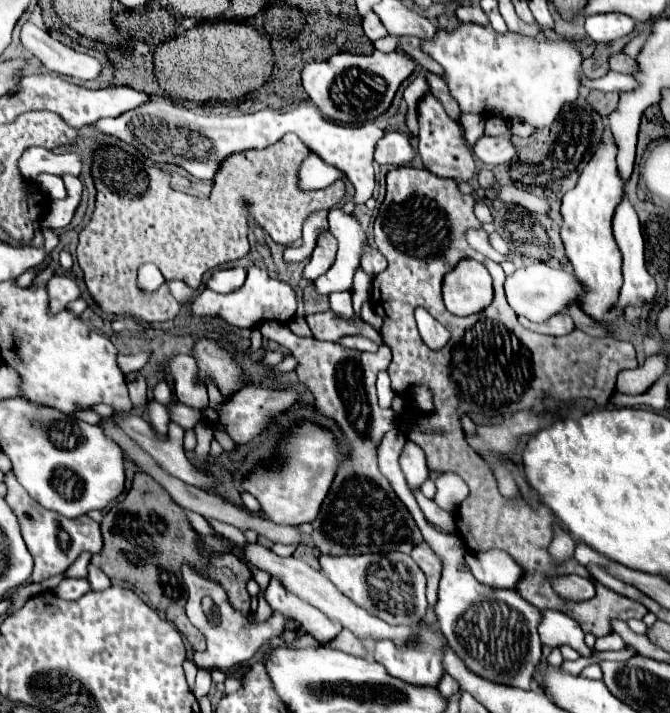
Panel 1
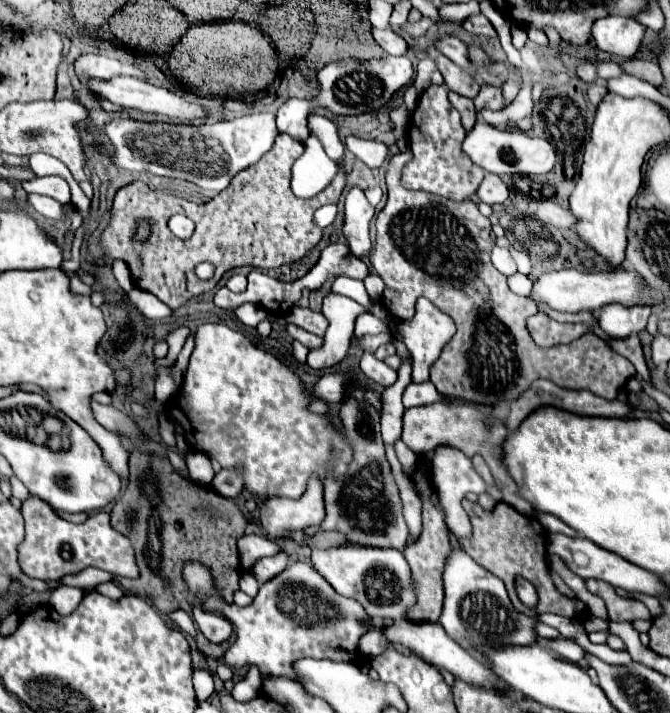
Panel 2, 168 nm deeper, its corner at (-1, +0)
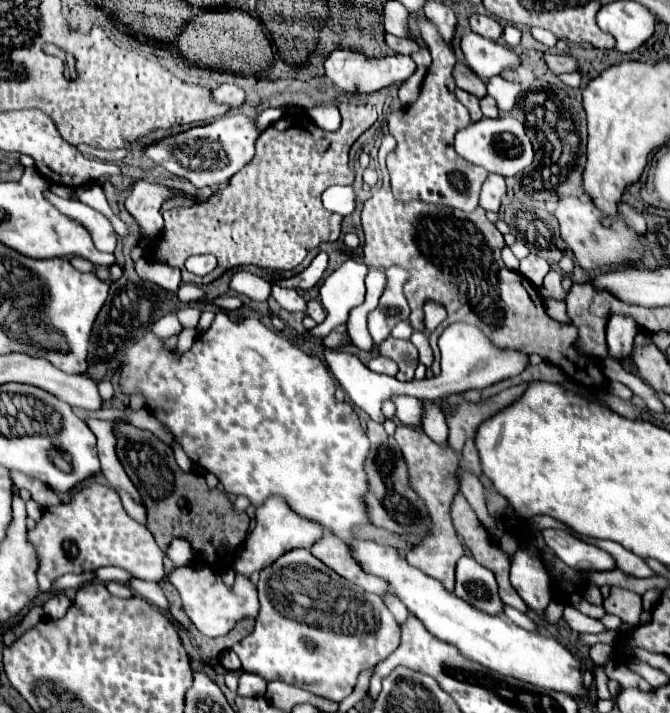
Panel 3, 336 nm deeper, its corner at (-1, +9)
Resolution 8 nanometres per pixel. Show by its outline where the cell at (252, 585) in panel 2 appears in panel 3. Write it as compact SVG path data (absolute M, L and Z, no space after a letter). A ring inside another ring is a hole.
M193 566L193 568L177 568L169 574L169 582L177 588L183 608L191 622L197 626L197 630L205 636L217 638L229 634L235 624L247 616L255 618L259 612L259 602L257 602L257 590L251 584L251 580L237 576L233 586L223 584L221 574L213 574L209 566Z

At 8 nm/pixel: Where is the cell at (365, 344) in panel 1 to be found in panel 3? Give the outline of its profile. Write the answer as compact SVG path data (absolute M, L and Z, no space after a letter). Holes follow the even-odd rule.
M391 266L385 270L385 276L385 292L379 300L379 306L369 314L369 332L377 344L391 334L399 320L409 318L409 304L403 296L403 284L409 280L409 274L399 266Z

